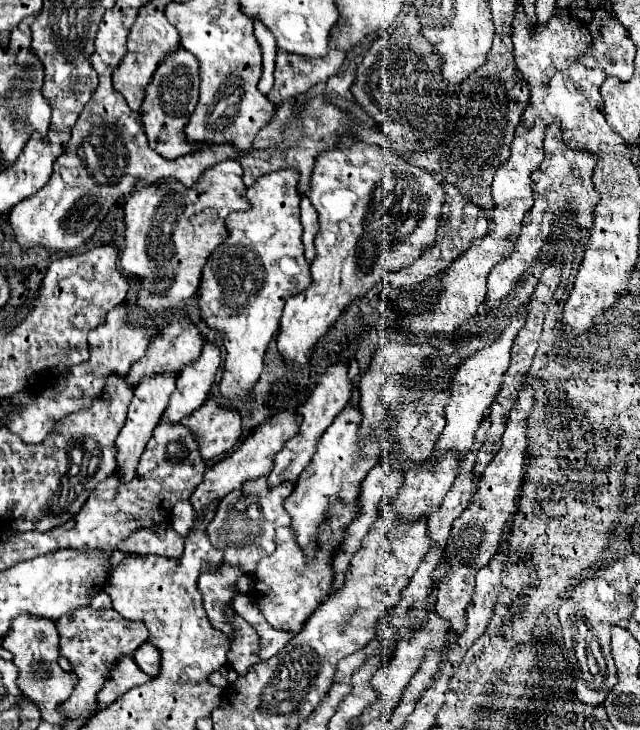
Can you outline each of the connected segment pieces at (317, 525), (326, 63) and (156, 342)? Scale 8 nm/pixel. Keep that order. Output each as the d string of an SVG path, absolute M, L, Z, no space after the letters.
M346 406L332 426L324 432L324 436L318 442L318 448L310 460L310 464L302 470L298 484L294 486L292 494L286 498L284 508L292 516L292 530L296 536L296 544L304 552L306 558L316 558L320 552L320 532L324 530L324 524L328 524L328 508L336 502L342 502L344 506L354 506L360 494L360 484L366 478L366 474L376 466L378 454L386 452L390 448L386 430L380 428L380 434L376 436L376 442L364 448L366 460L358 458L358 426L360 426L360 410L354 406Z
M330 42L328 54L322 58L298 56L276 48L276 68L274 68L274 88L266 94L270 104L280 104L292 96L304 94L314 84L326 82L334 76L340 64L346 60L346 52L338 50Z
M178 314L178 316L150 342L150 346L148 346L148 350L146 350L146 356L144 356L138 364L134 364L134 368L130 368L130 372L128 372L128 376L126 376L126 384L136 386L136 384L140 384L144 378L150 378L150 376L154 376L154 374L180 374L188 364L192 364L192 362L198 360L198 356L200 356L200 352L202 352L202 346L204 346L204 342L202 342L198 330L196 330L186 318L182 318L182 314Z

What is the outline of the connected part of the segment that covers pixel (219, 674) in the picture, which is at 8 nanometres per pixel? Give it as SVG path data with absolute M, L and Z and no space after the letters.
M223 666L220 670L211 674L208 678L210 684L214 684L214 686L218 686L220 688L227 688L229 684L234 682L238 678L238 674L234 672L234 670Z

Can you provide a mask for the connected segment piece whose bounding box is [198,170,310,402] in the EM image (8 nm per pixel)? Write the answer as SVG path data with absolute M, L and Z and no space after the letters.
M278 170L272 174L262 176L254 188L246 190L246 196L252 204L248 212L234 212L228 222L230 236L210 254L200 290L198 290L198 308L200 316L206 326L218 334L222 334L226 358L224 358L224 376L220 380L220 394L228 400L250 402L252 388L256 386L262 368L264 368L264 354L278 332L278 322L282 316L284 302L304 292L310 286L310 264L304 260L304 246L302 246L302 224L300 224L300 194L296 192L298 174L294 170Z

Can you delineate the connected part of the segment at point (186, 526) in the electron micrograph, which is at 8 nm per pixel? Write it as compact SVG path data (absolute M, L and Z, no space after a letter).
M188 500L178 502L178 504L172 508L172 528L174 528L178 534L182 534L184 538L190 534L192 524L194 524L194 518L196 518L196 514L194 514L194 510L192 510L192 506L190 506Z

